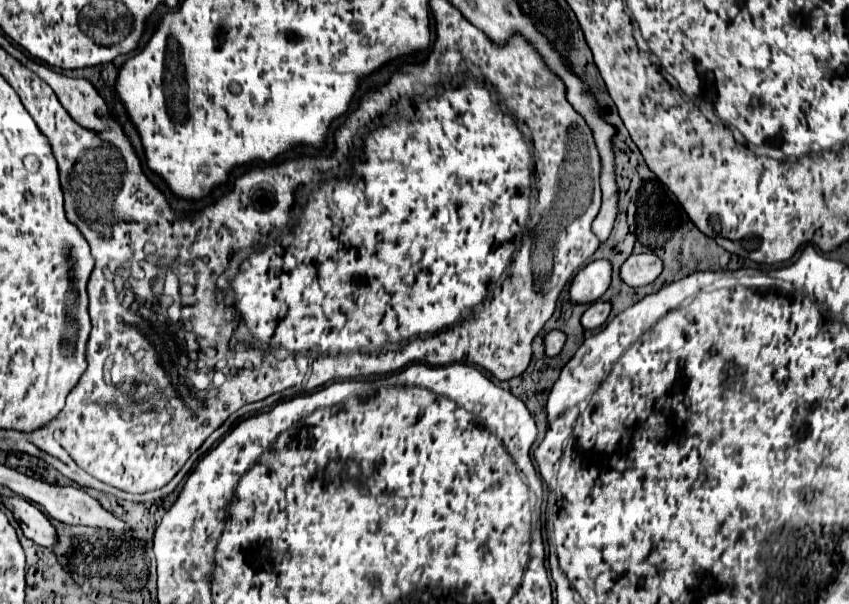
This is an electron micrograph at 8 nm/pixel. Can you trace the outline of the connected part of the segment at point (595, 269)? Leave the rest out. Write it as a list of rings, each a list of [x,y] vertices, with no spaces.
[[[593,260],[589,262],[571,282],[569,298],[571,302],[595,302],[599,300],[611,284],[611,262],[609,260]]]

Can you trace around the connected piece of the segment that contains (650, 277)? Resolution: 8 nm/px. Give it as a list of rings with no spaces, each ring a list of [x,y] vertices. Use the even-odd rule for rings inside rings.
[[[633,254],[623,266],[621,266],[621,278],[625,284],[637,288],[651,284],[659,278],[663,272],[663,260],[655,254]]]

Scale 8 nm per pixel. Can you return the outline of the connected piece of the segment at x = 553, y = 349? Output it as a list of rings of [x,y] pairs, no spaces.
[[[561,330],[549,332],[549,334],[545,336],[545,354],[547,354],[547,356],[557,356],[557,354],[563,350],[565,340],[567,340],[565,332],[561,332]]]

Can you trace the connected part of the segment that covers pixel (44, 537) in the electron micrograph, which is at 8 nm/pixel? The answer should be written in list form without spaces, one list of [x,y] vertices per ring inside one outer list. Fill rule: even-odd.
[[[1,496],[1,500],[15,514],[17,522],[21,524],[23,534],[29,540],[33,540],[35,544],[45,546],[45,548],[55,548],[57,530],[51,524],[51,520],[35,504],[29,504],[25,498],[19,498],[19,496],[13,496],[13,498]]]

